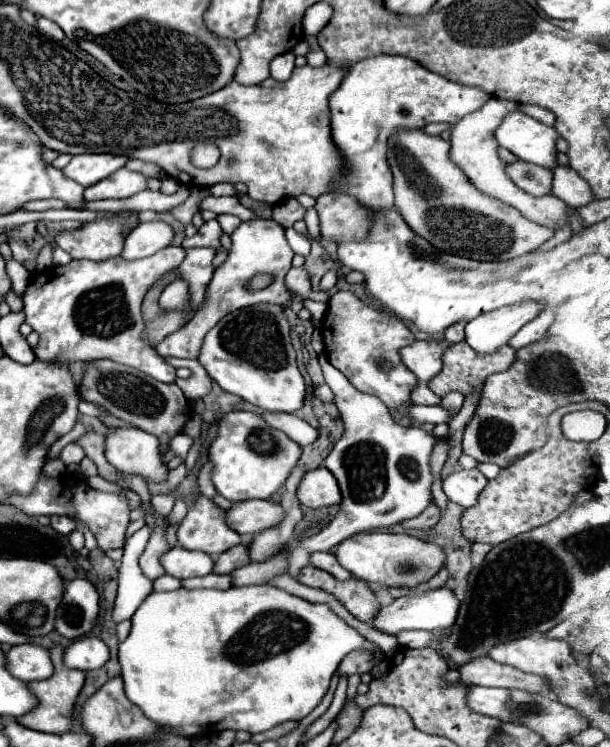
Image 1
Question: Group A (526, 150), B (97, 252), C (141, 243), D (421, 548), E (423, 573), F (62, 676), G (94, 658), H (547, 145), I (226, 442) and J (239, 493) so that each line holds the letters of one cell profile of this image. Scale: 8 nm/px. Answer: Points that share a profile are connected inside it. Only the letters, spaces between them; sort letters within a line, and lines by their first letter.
A H
B
C
D E
F
G
I J

